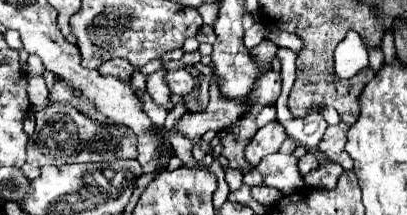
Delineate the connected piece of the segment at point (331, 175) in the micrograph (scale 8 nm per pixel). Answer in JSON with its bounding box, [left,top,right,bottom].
[303,162,343,188]

